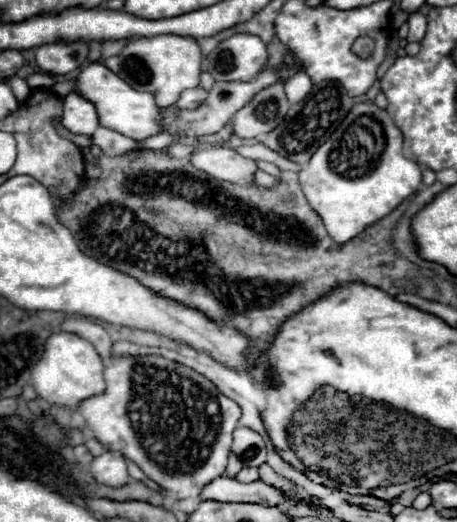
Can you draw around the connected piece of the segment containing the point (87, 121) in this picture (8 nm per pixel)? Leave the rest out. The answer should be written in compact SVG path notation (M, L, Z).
M72 91L64 97L64 113L62 113L62 125L80 135L92 135L98 127L98 113L92 101L82 97L80 93Z

